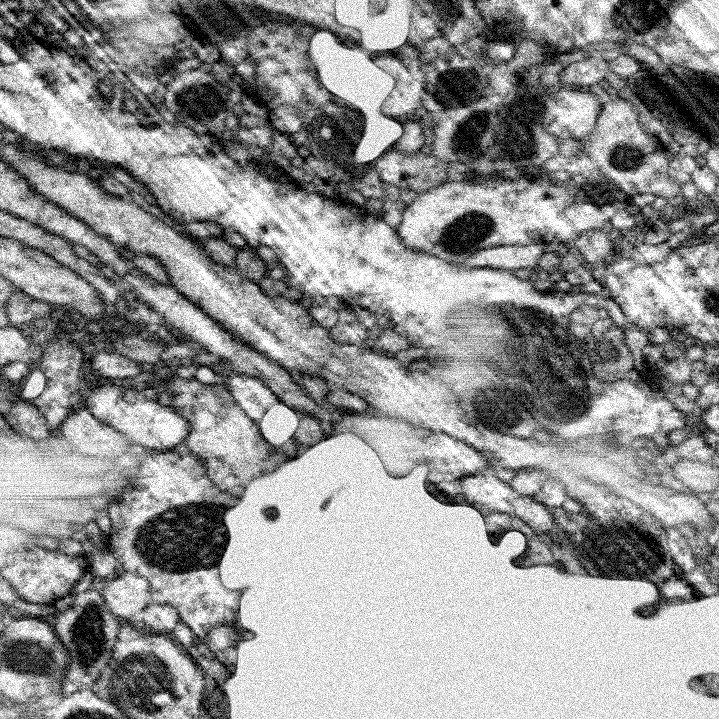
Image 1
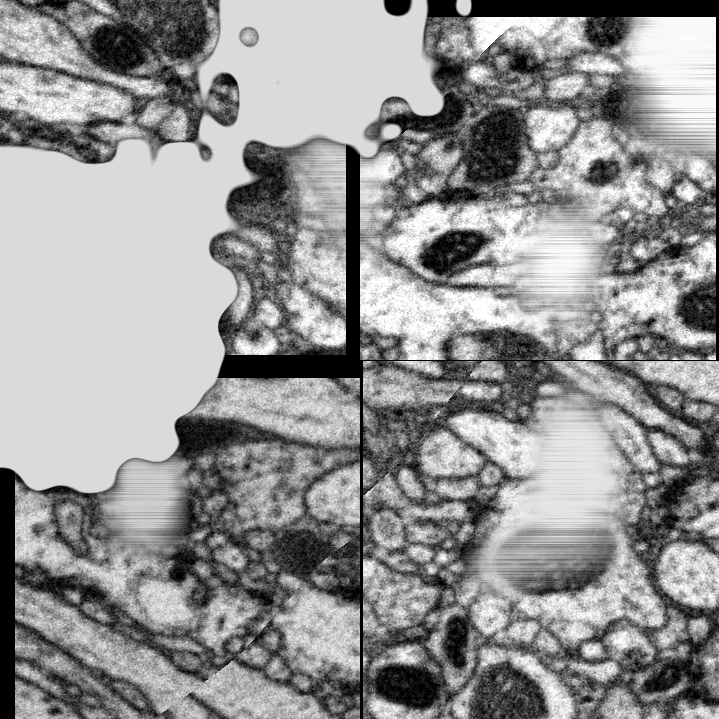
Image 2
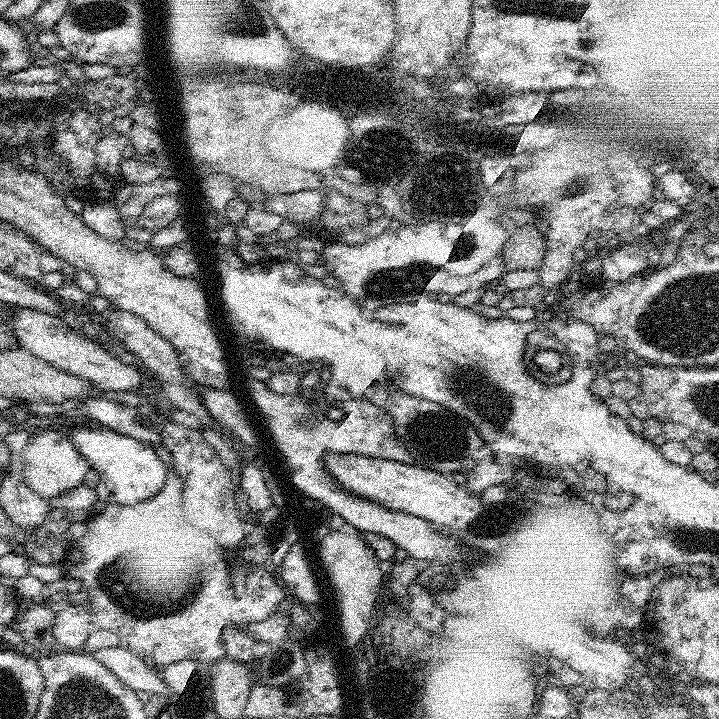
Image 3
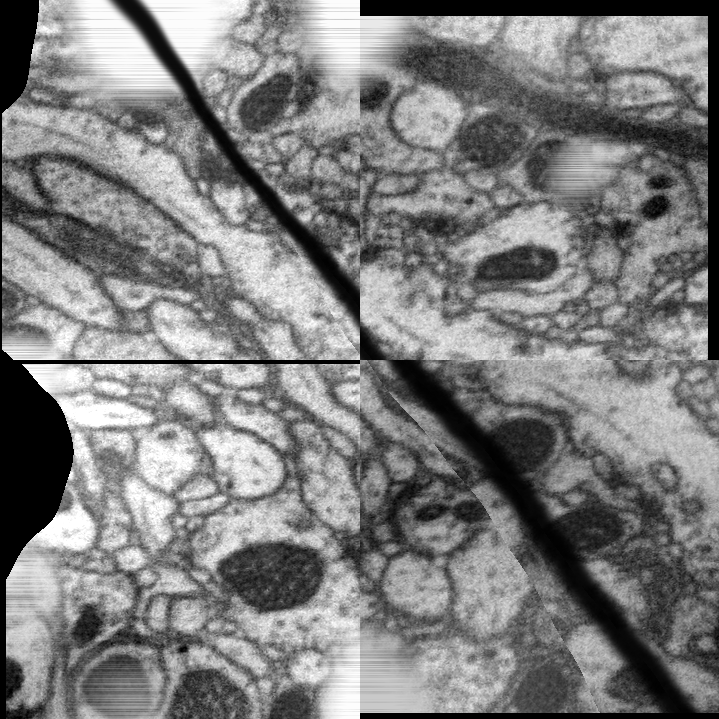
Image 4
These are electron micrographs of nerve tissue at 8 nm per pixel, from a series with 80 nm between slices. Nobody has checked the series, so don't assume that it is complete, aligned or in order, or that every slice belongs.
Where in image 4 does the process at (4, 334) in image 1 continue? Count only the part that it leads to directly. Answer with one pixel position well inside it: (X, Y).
(71, 379)

